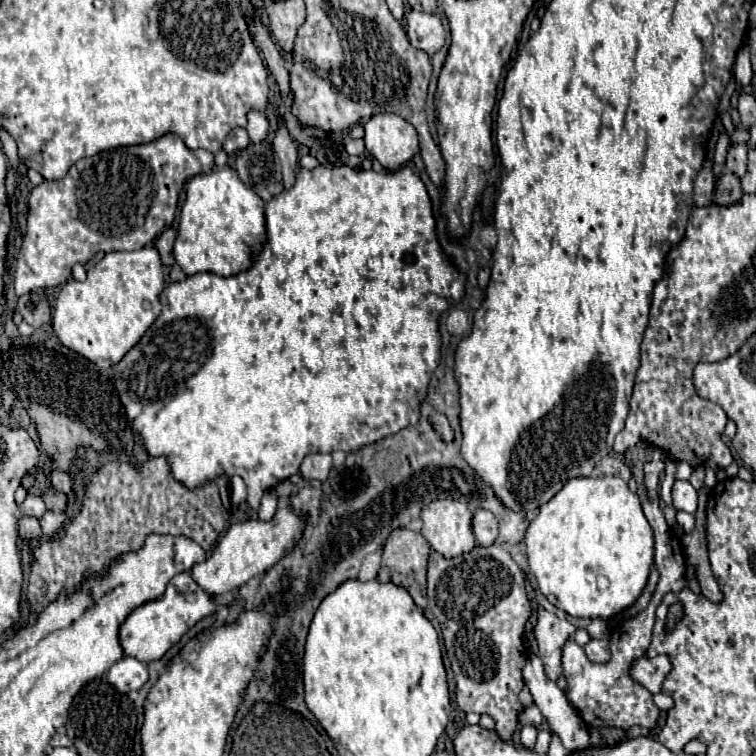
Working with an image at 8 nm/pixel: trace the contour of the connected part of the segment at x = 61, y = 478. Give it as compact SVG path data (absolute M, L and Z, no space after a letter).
M53 471L49 479L51 479L53 489L63 491L63 493L69 493L69 491L71 491L71 481L69 481L69 475L67 475L67 473L63 473L63 471Z

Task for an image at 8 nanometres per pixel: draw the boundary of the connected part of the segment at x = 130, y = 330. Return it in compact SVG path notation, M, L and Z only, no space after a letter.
M155 247L107 253L99 263L95 263L87 271L85 281L69 279L59 291L55 299L55 307L53 307L53 319L51 319L55 337L67 349L83 355L85 359L93 361L95 365L103 369L109 369L117 365L117 361L121 361L121 357L143 337L145 329L149 329L149 325L153 325L153 321L159 317L161 313L159 293L163 289L163 283L165 283L163 265Z

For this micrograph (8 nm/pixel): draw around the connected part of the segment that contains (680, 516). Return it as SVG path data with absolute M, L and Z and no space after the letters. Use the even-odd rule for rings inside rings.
M677 511L677 525L679 525L679 527L683 527L687 535L691 535L691 533L693 533L693 529L695 529L695 517L693 517L693 515L689 515L689 513Z

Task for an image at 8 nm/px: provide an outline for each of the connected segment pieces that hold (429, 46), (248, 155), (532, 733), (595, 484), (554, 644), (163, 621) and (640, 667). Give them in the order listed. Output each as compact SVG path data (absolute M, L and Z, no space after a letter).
M411 11L407 17L407 35L413 47L435 55L445 45L445 29L437 15Z
M269 141L249 143L237 155L237 173L239 179L253 189L263 201L283 191L281 163Z
M525 725L525 727L521 729L521 743L523 743L527 749L533 749L535 739L537 739L537 729L535 729L533 725Z
M575 477L529 523L525 551L541 593L571 617L609 619L631 607L641 595L653 565L653 531L643 515L637 493L631 493L621 477Z
M545 609L539 611L539 621L535 627L535 637L539 643L539 657L545 665L545 675L551 681L557 681L561 675L561 651L565 641L577 631L567 619L559 619L555 613Z
M179 573L167 585L161 599L147 601L145 605L133 609L119 629L119 641L125 655L137 657L139 661L155 661L165 655L197 621L215 611L213 599L189 577L189 573Z
M657 655L653 659L641 657L637 659L637 665L633 665L633 679L641 681L641 685L645 685L651 693L659 693L671 669L673 661L669 655Z

